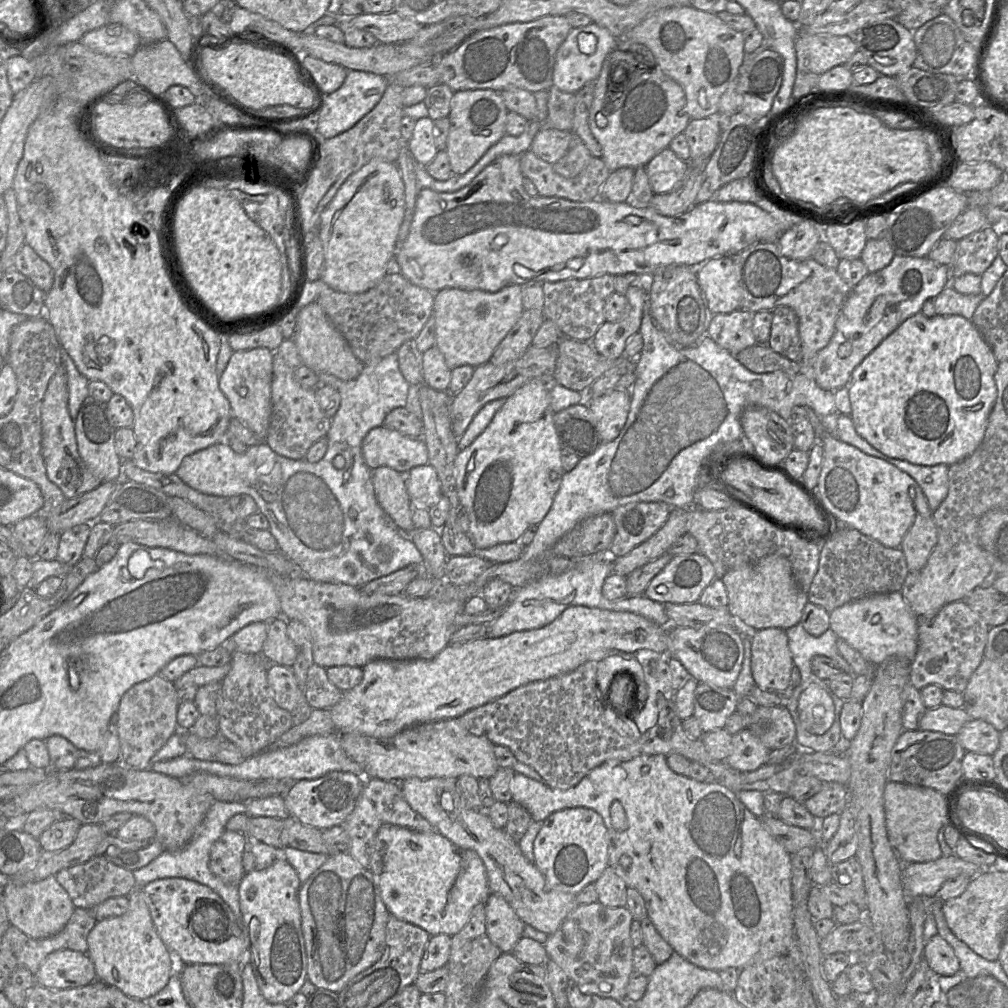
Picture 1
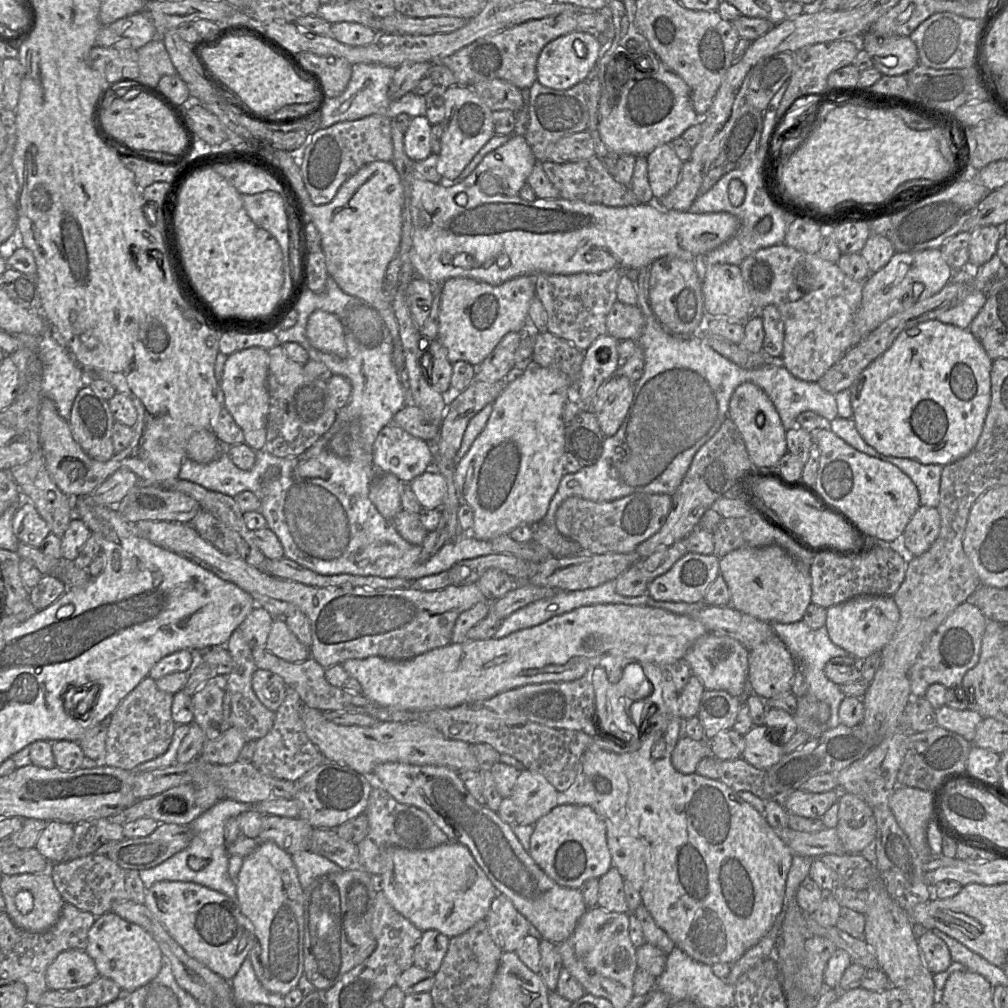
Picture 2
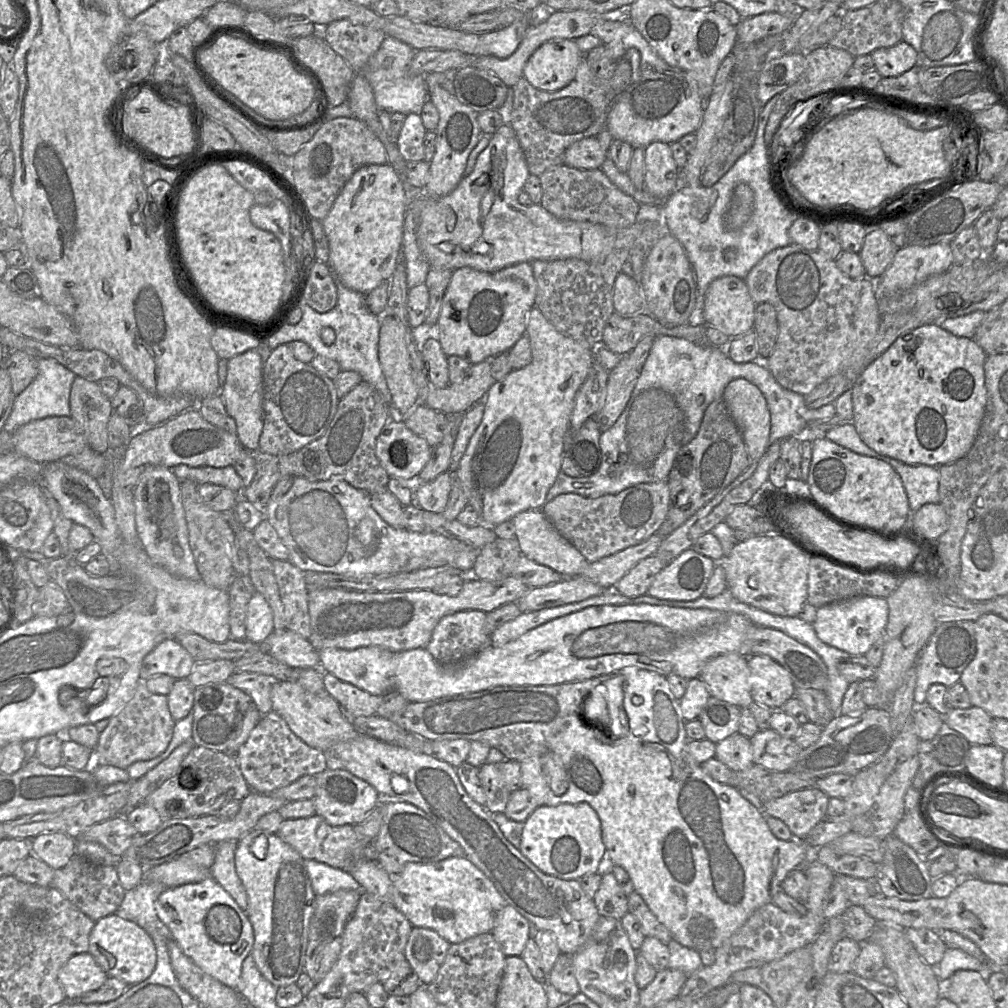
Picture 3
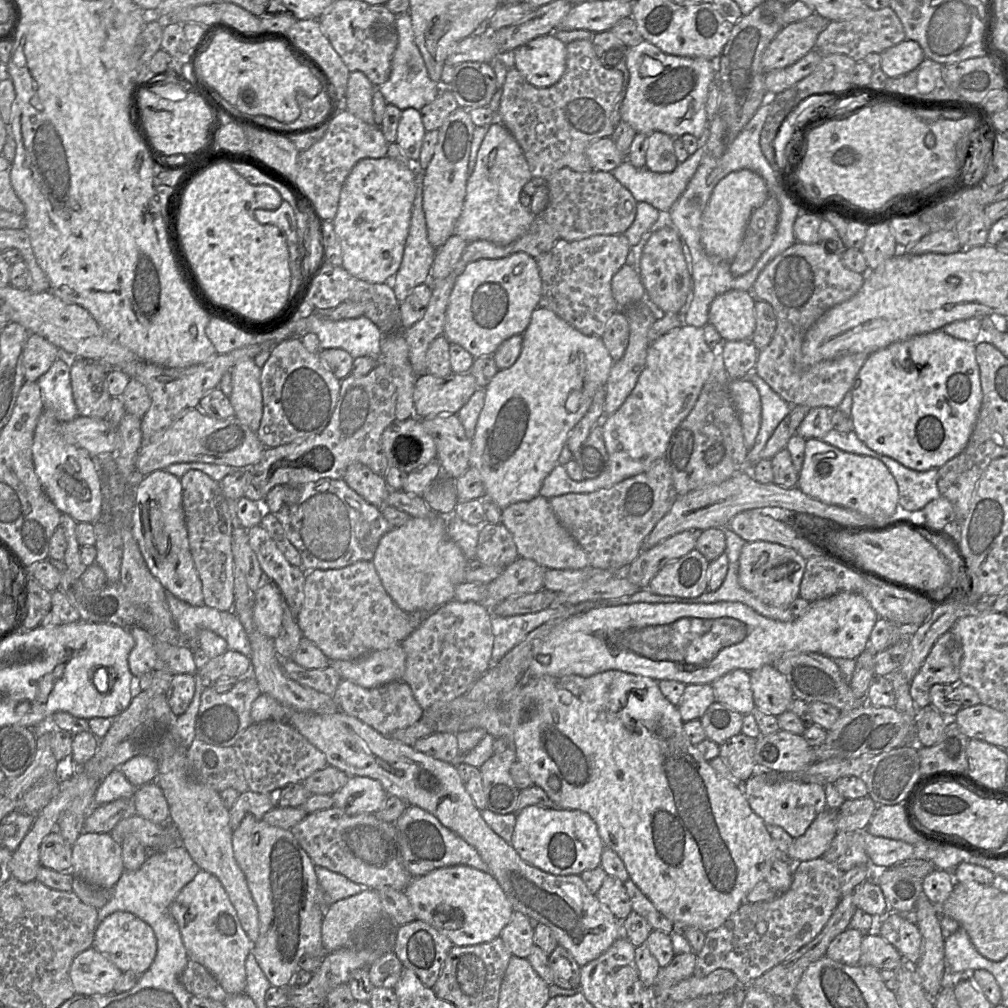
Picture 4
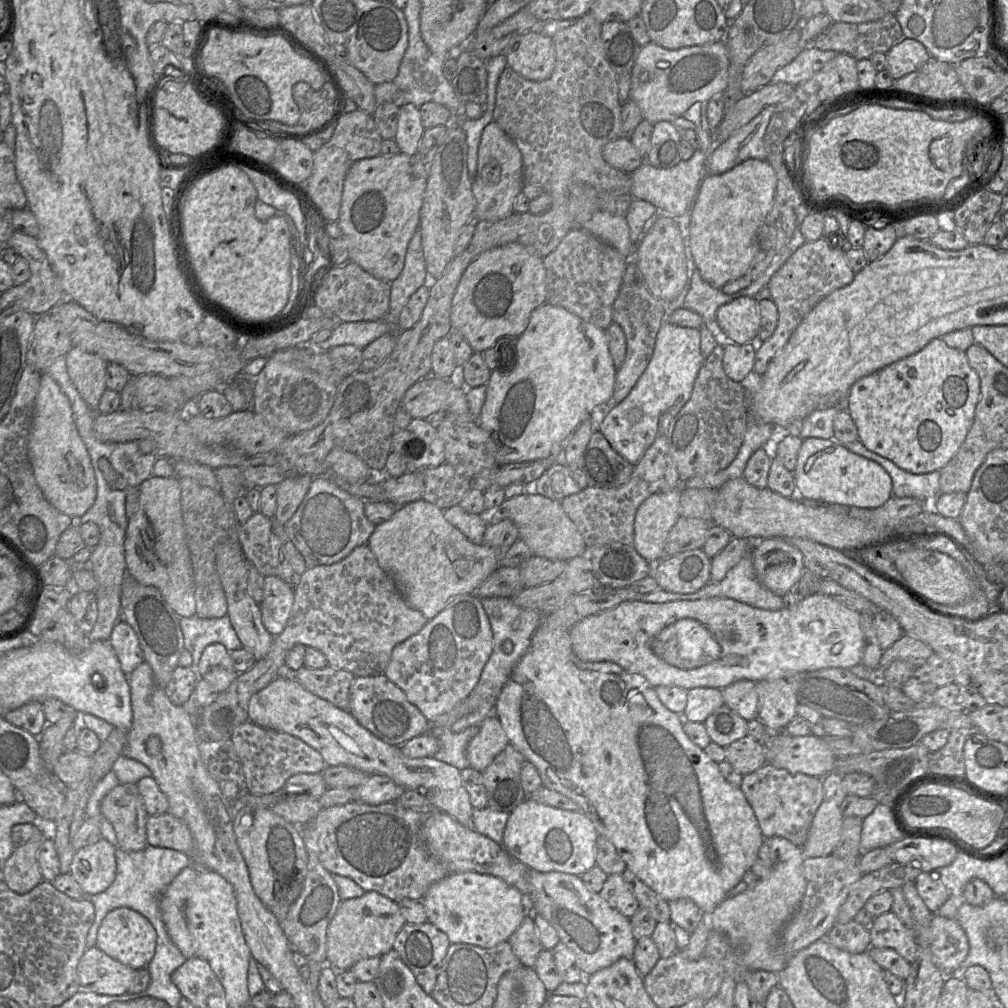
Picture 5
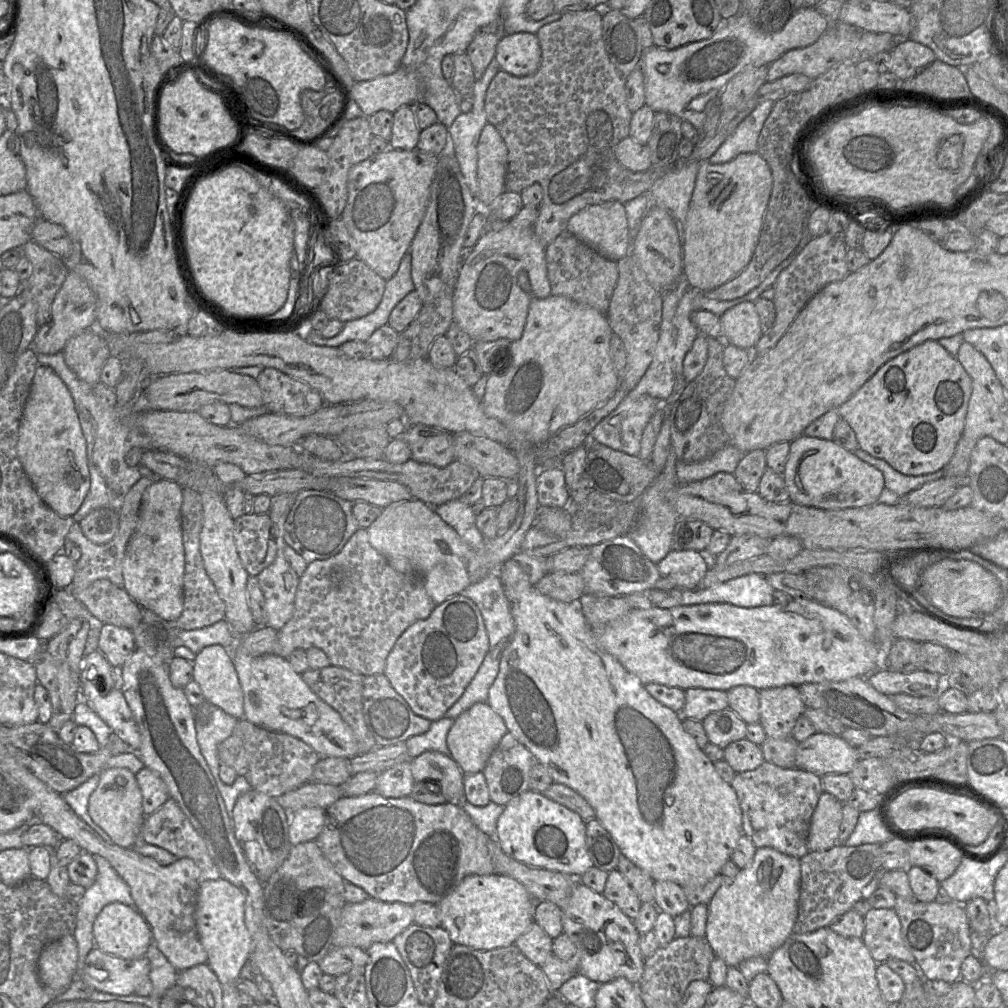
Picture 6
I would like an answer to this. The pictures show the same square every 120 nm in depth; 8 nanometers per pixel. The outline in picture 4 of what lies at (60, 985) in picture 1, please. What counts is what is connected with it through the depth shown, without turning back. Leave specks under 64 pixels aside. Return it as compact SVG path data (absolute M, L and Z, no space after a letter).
M93 946L72 961L69 976L76 994L108 995L123 972Z

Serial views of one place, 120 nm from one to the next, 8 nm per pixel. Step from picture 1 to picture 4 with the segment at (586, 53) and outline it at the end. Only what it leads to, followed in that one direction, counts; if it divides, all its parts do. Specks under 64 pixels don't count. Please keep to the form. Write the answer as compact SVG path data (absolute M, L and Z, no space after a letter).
M552 33L538 36L516 48L508 57L525 80L538 88L557 83L566 69L566 44Z

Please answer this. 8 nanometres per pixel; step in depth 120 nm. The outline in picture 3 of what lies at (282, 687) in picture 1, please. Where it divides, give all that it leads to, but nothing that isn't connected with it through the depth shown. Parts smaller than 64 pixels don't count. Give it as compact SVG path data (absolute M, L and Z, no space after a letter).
M234 672L227 683L247 693L262 715L272 710L271 687L274 683L271 676L251 673Z

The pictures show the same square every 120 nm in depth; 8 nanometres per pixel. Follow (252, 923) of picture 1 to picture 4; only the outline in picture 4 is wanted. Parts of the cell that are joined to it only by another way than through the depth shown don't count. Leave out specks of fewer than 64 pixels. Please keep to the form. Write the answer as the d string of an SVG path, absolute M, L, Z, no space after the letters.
M252 815L245 816L234 830L232 844L258 909L259 936L252 953L271 986L292 985L303 955L323 958L326 954L321 939L326 908L315 865L290 829L271 826Z

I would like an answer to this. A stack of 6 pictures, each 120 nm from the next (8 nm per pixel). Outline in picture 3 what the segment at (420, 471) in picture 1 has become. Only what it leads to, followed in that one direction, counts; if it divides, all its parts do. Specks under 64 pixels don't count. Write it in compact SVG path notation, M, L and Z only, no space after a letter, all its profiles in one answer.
M448 470L431 481L418 481L414 492L414 503L422 510L442 514L449 499L453 479L454 473Z

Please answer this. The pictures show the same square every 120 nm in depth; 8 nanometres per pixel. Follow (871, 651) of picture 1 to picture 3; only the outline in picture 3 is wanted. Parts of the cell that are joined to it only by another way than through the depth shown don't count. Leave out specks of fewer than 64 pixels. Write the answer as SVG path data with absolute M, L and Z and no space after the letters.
M860 596L817 608L813 628L825 644L850 655L865 655L873 643L883 636L888 620L888 604L884 598Z

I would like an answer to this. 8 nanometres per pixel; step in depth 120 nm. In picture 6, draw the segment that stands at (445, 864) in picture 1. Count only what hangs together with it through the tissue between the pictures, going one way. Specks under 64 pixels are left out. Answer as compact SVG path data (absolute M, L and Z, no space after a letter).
M501 874L468 875L451 894L437 904L444 928L453 942L475 950L491 950L515 944L533 922L532 897L517 880Z

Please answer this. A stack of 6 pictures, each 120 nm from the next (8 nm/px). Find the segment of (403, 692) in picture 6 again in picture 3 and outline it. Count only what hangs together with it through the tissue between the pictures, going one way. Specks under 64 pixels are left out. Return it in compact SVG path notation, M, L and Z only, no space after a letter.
M464 610L444 616L425 649L441 665L472 657L491 642L485 629L486 614L481 610Z

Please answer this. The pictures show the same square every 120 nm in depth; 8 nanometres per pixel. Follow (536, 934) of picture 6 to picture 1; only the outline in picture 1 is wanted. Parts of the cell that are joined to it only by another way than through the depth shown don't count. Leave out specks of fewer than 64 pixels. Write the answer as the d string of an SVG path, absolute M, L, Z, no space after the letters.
M490 893L485 902L486 933L502 953L511 952L522 937L525 923L506 900Z

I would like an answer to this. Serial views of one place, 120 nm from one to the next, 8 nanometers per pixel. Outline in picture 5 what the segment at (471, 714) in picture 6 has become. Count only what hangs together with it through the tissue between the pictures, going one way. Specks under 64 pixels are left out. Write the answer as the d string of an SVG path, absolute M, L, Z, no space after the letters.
M495 714L487 716L478 726L477 734L466 747L469 767L483 771L509 743L505 730Z

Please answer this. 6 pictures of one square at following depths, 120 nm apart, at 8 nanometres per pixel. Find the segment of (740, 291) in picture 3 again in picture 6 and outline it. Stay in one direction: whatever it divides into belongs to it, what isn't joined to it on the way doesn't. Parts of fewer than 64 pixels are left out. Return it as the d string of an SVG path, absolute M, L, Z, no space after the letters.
M745 301L720 316L725 343L751 351L762 335L754 302Z

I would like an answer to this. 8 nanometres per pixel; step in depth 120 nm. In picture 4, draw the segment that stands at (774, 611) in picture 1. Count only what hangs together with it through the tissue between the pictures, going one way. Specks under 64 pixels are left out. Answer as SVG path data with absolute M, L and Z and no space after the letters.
M767 541L746 542L739 557L738 582L742 588L762 602L775 607L789 608L789 605L799 597L800 584L805 568L806 559L792 548Z

